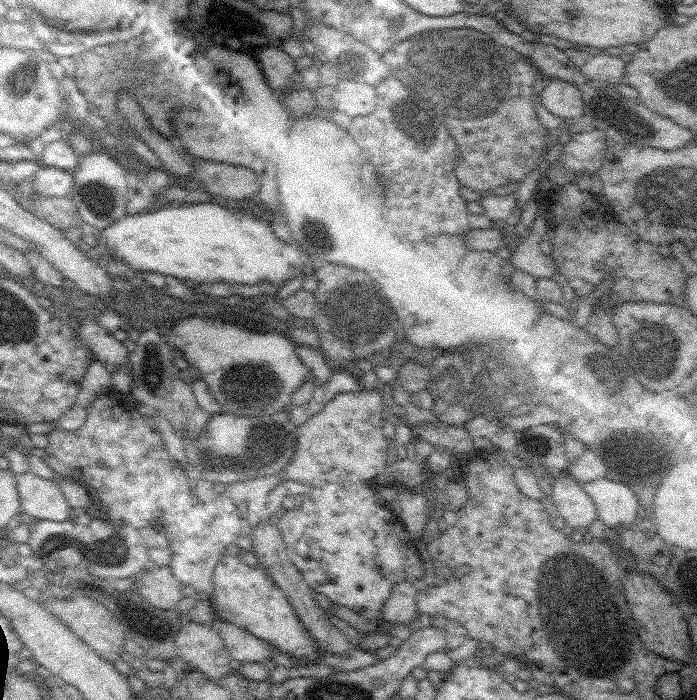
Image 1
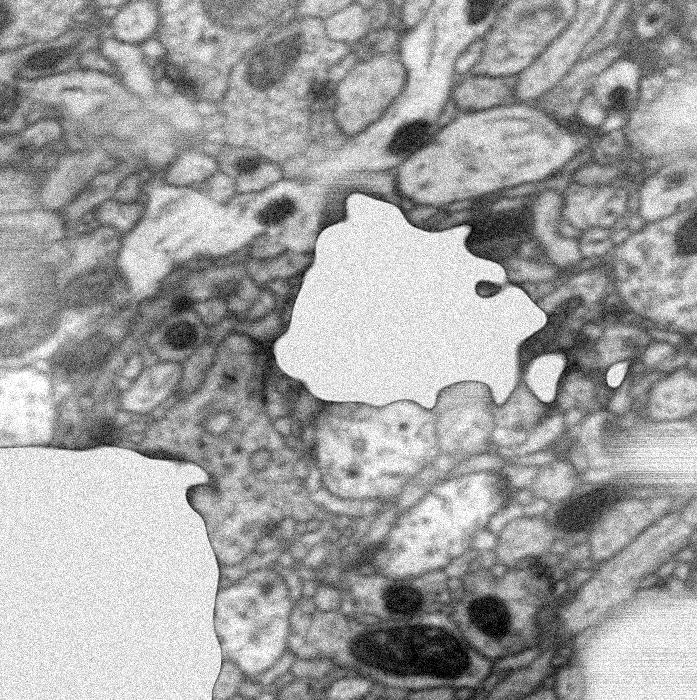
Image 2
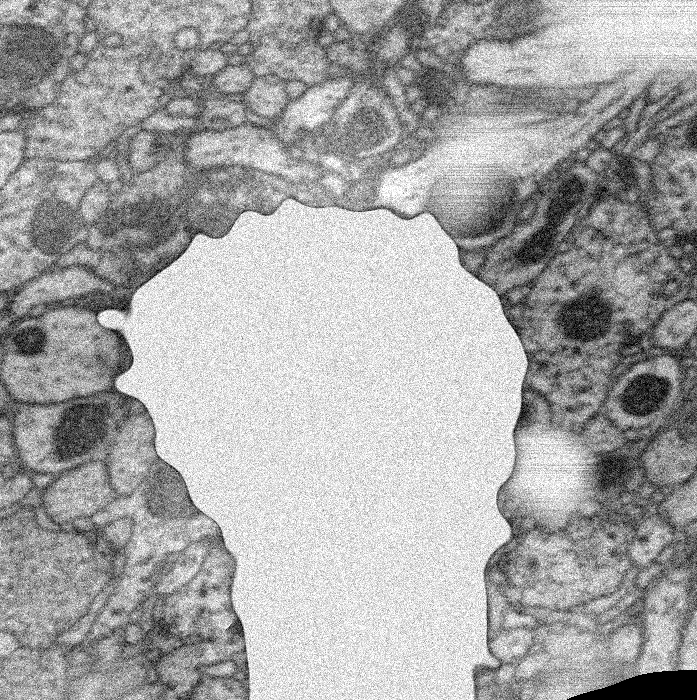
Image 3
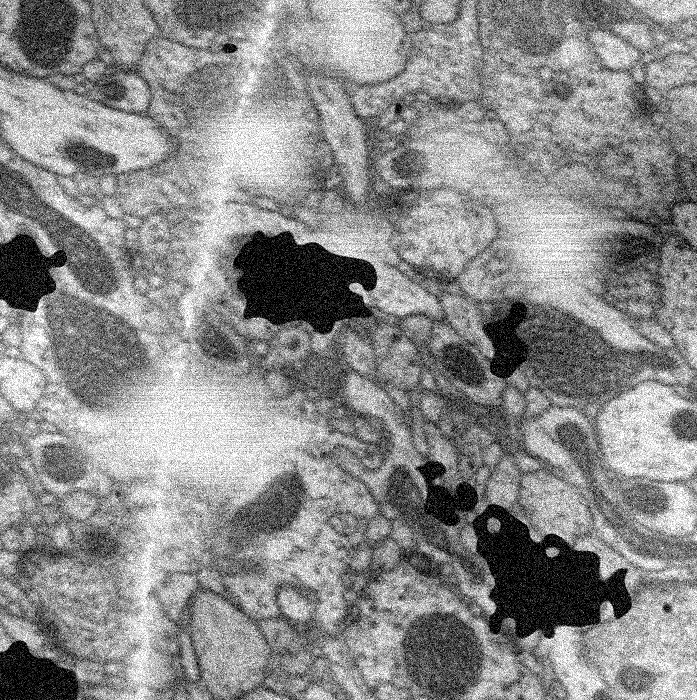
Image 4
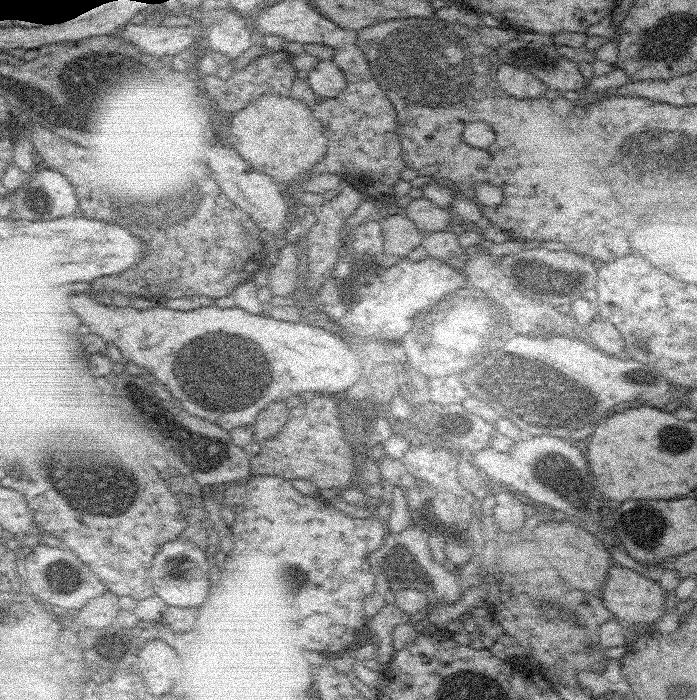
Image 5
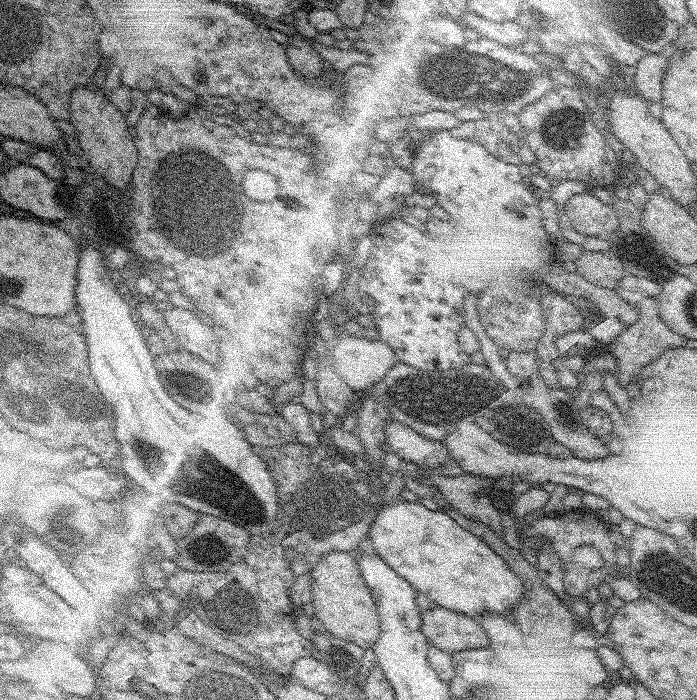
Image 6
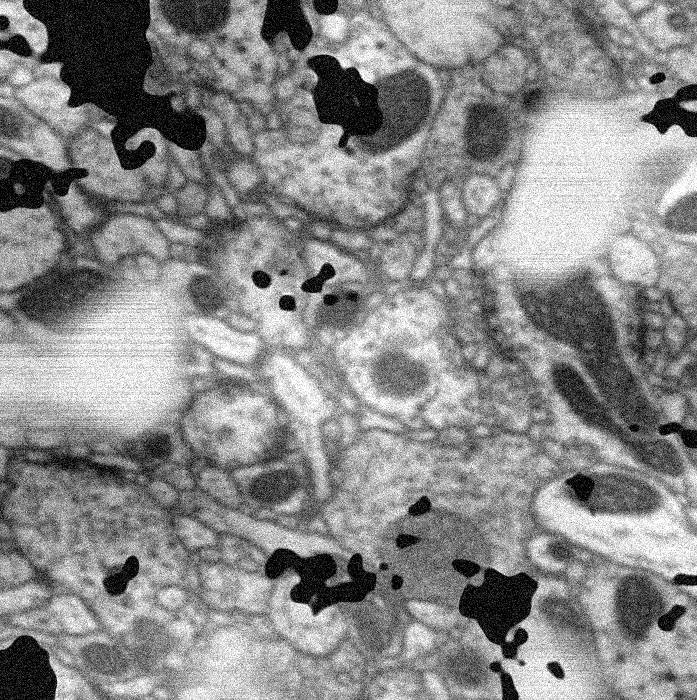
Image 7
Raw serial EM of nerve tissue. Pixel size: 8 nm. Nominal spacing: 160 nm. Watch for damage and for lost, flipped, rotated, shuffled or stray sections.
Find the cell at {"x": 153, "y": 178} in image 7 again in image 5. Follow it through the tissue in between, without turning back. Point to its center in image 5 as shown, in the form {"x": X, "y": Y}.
{"x": 509, "y": 513}

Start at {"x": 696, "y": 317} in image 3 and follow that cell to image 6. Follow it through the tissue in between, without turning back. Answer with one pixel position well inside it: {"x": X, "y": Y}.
{"x": 684, "y": 380}

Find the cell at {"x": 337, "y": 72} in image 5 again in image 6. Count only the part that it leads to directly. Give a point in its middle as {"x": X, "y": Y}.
{"x": 313, "y": 674}

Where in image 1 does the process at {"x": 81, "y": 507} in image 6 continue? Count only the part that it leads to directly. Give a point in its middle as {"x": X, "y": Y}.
{"x": 529, "y": 258}

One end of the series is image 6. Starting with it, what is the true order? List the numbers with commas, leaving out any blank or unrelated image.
6, 2, 1, 3, 5, 4, 7

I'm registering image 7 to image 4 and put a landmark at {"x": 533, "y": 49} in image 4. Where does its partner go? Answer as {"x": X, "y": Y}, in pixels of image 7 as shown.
{"x": 148, "y": 613}

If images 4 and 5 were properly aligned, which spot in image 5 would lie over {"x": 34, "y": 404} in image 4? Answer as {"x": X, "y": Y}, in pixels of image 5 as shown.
{"x": 27, "y": 530}

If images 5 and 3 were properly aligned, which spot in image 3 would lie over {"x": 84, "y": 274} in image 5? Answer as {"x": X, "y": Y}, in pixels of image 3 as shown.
{"x": 589, "y": 84}

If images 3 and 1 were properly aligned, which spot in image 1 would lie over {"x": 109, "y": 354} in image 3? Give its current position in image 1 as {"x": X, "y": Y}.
{"x": 664, "y": 506}

